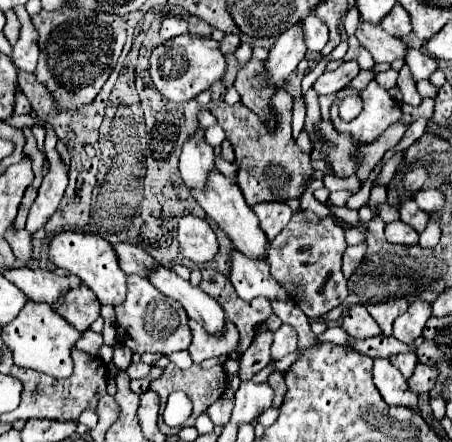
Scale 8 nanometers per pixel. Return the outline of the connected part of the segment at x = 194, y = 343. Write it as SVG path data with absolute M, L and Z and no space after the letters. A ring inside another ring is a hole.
M189 320L189 328L191 328L191 334L193 334L189 354L191 354L195 364L201 364L207 358L227 356L229 352L237 350L239 334L237 334L237 328L233 326L233 322L229 322L229 320L225 322L225 330L221 334L209 334L195 320Z

